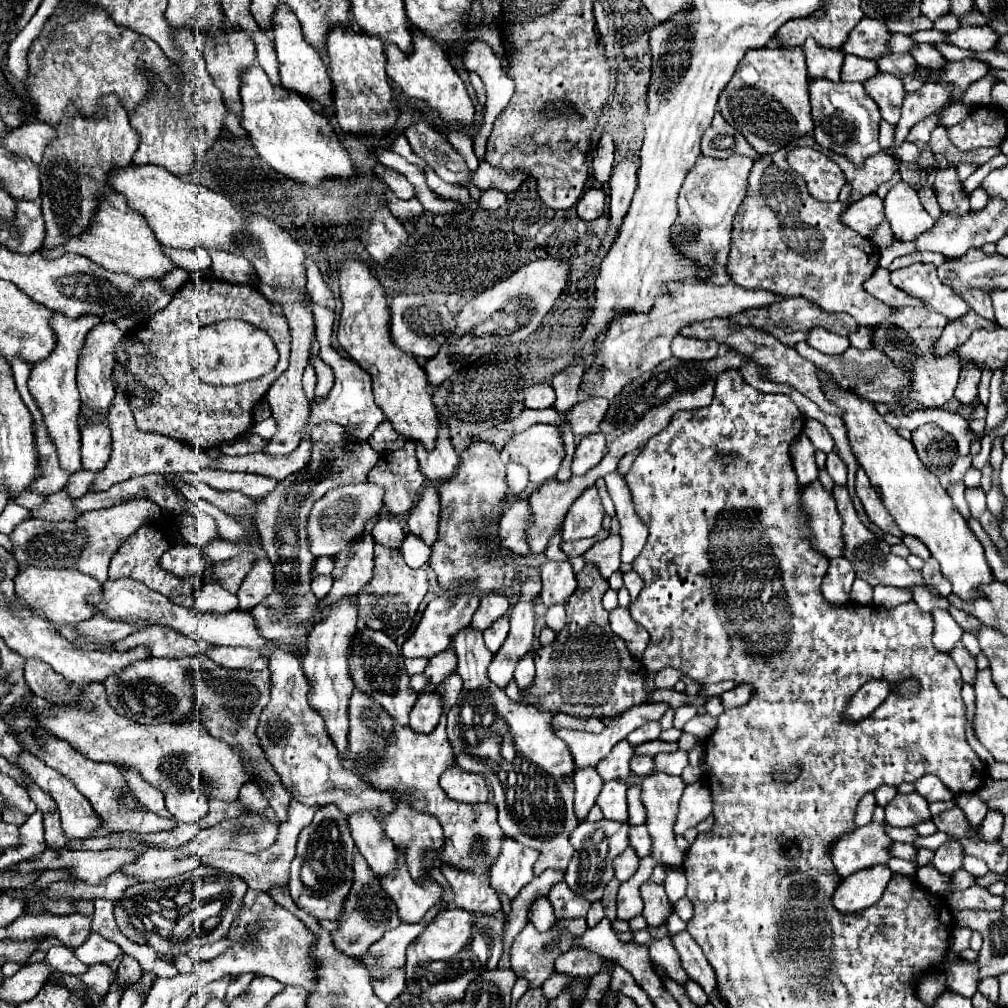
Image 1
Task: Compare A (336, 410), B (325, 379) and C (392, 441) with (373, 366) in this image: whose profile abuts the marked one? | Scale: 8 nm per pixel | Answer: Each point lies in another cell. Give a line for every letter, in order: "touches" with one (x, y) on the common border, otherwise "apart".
A: touches (371, 381)
B: apart
C: touches (395, 429)

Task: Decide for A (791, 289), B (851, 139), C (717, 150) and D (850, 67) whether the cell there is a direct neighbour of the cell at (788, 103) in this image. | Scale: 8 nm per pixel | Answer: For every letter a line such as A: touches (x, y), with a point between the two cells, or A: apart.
A: touches (774, 152)
B: touches (810, 107)
C: touches (740, 133)
D: apart

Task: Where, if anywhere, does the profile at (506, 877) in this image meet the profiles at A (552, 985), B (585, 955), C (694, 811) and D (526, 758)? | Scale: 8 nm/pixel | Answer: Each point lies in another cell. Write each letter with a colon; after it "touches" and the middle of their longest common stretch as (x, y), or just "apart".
A: apart
B: apart
C: apart
D: touches (527, 846)

